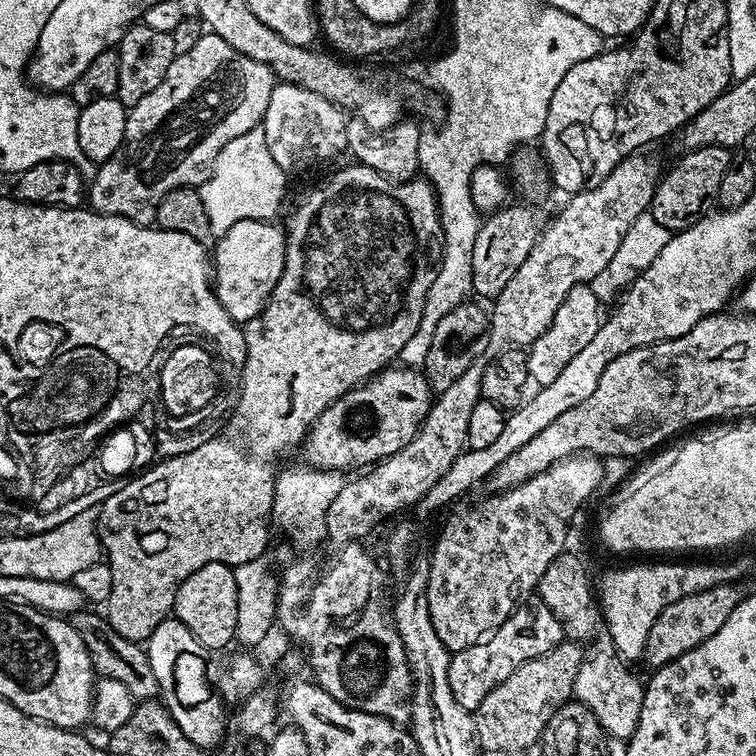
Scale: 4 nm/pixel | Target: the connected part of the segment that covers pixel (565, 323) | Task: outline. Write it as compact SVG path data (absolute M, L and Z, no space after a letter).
M579 284L562 298L562 306L558 306L558 314L550 322L550 326L527 349L528 378L533 385L543 386L554 382L566 365L575 358L580 351L594 342L594 334L598 334L602 323L602 302L595 296L590 284Z

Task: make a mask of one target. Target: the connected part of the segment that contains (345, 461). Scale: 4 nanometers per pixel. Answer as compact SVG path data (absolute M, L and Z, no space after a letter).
M389 366L382 372L377 372L375 377L364 381L356 388L351 388L342 398L338 398L312 423L312 429L304 437L302 453L303 463L310 468L325 468L328 472L347 473L348 468L364 470L375 465L390 454L402 450L406 442L410 442L420 431L420 423L428 417L432 409L434 393L428 387L428 380L423 371L413 370L408 366Z

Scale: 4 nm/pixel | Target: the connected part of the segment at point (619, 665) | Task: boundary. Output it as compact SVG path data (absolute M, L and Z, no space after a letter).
M601 638L585 647L584 661L574 679L572 696L586 705L599 720L605 733L613 739L627 741L637 729L638 717L642 710L645 681L631 672L629 665L621 660L611 640Z

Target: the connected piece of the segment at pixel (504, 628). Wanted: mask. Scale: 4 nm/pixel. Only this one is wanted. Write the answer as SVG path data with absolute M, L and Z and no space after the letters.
M539 602L523 604L513 608L506 622L502 622L502 626L498 626L487 638L466 650L451 653L452 661L448 667L450 694L454 694L454 702L467 712L473 713L479 703L499 683L506 681L518 666L553 650L565 639L560 620L546 605Z

